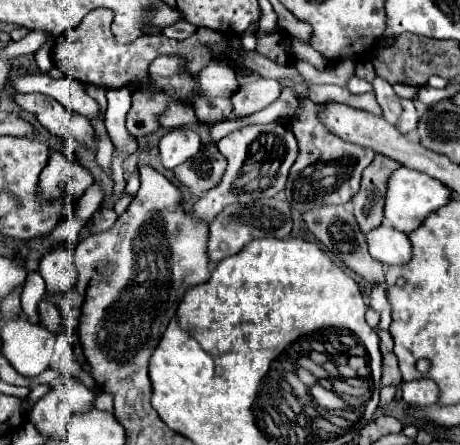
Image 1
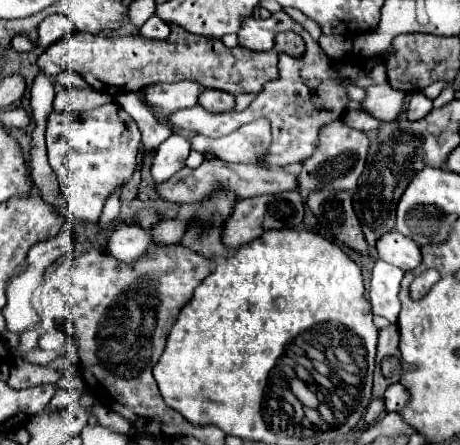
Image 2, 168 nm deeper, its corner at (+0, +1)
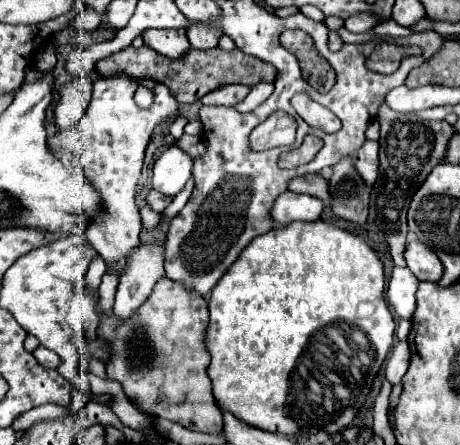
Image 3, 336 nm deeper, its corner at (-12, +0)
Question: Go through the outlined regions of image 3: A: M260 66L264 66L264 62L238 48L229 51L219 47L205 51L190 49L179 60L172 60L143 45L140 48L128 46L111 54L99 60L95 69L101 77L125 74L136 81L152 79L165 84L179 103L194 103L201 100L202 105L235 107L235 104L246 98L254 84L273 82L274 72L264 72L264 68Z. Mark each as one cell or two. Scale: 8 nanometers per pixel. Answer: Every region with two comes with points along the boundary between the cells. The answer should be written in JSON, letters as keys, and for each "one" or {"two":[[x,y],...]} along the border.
{"A":{"two":[[250,87],[245,83],[226,83],[211,89],[200,99]]}}

